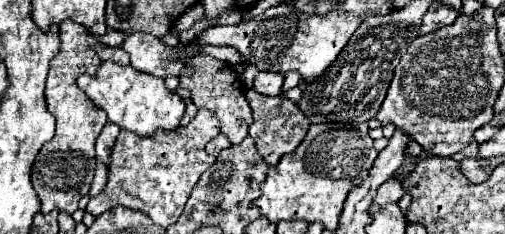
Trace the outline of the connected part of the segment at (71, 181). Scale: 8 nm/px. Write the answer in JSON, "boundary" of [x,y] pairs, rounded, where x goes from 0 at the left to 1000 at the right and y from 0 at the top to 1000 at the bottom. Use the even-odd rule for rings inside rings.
{"boundary":[[[123,85],[119,171],[119,222],[103,248],[91,342],[91,444],[95,479],[111,504],[111,573],[79,632],[71,667],[71,692],[63,709],[63,786],[83,863],[83,906],[115,889],[131,915],[147,915],[154,897],[154,855],[178,812],[190,718],[186,615],[214,513],[210,487],[186,462],[170,402],[150,368],[154,316],[190,316],[190,291],[198,282],[198,248],[178,205],[170,120],[154,111],[143,85]]]}

